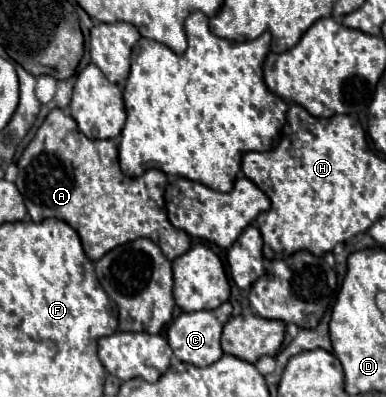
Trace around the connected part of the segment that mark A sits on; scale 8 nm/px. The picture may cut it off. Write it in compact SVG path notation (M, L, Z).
M52 109L30 145L18 159L16 187L24 197L28 215L40 223L48 217L62 219L80 235L90 261L98 261L110 249L146 237L154 241L166 259L184 255L192 239L178 231L166 213L164 191L168 179L162 171L150 169L142 177L126 177L118 165L118 145L112 139L88 139L76 121L62 109Z

